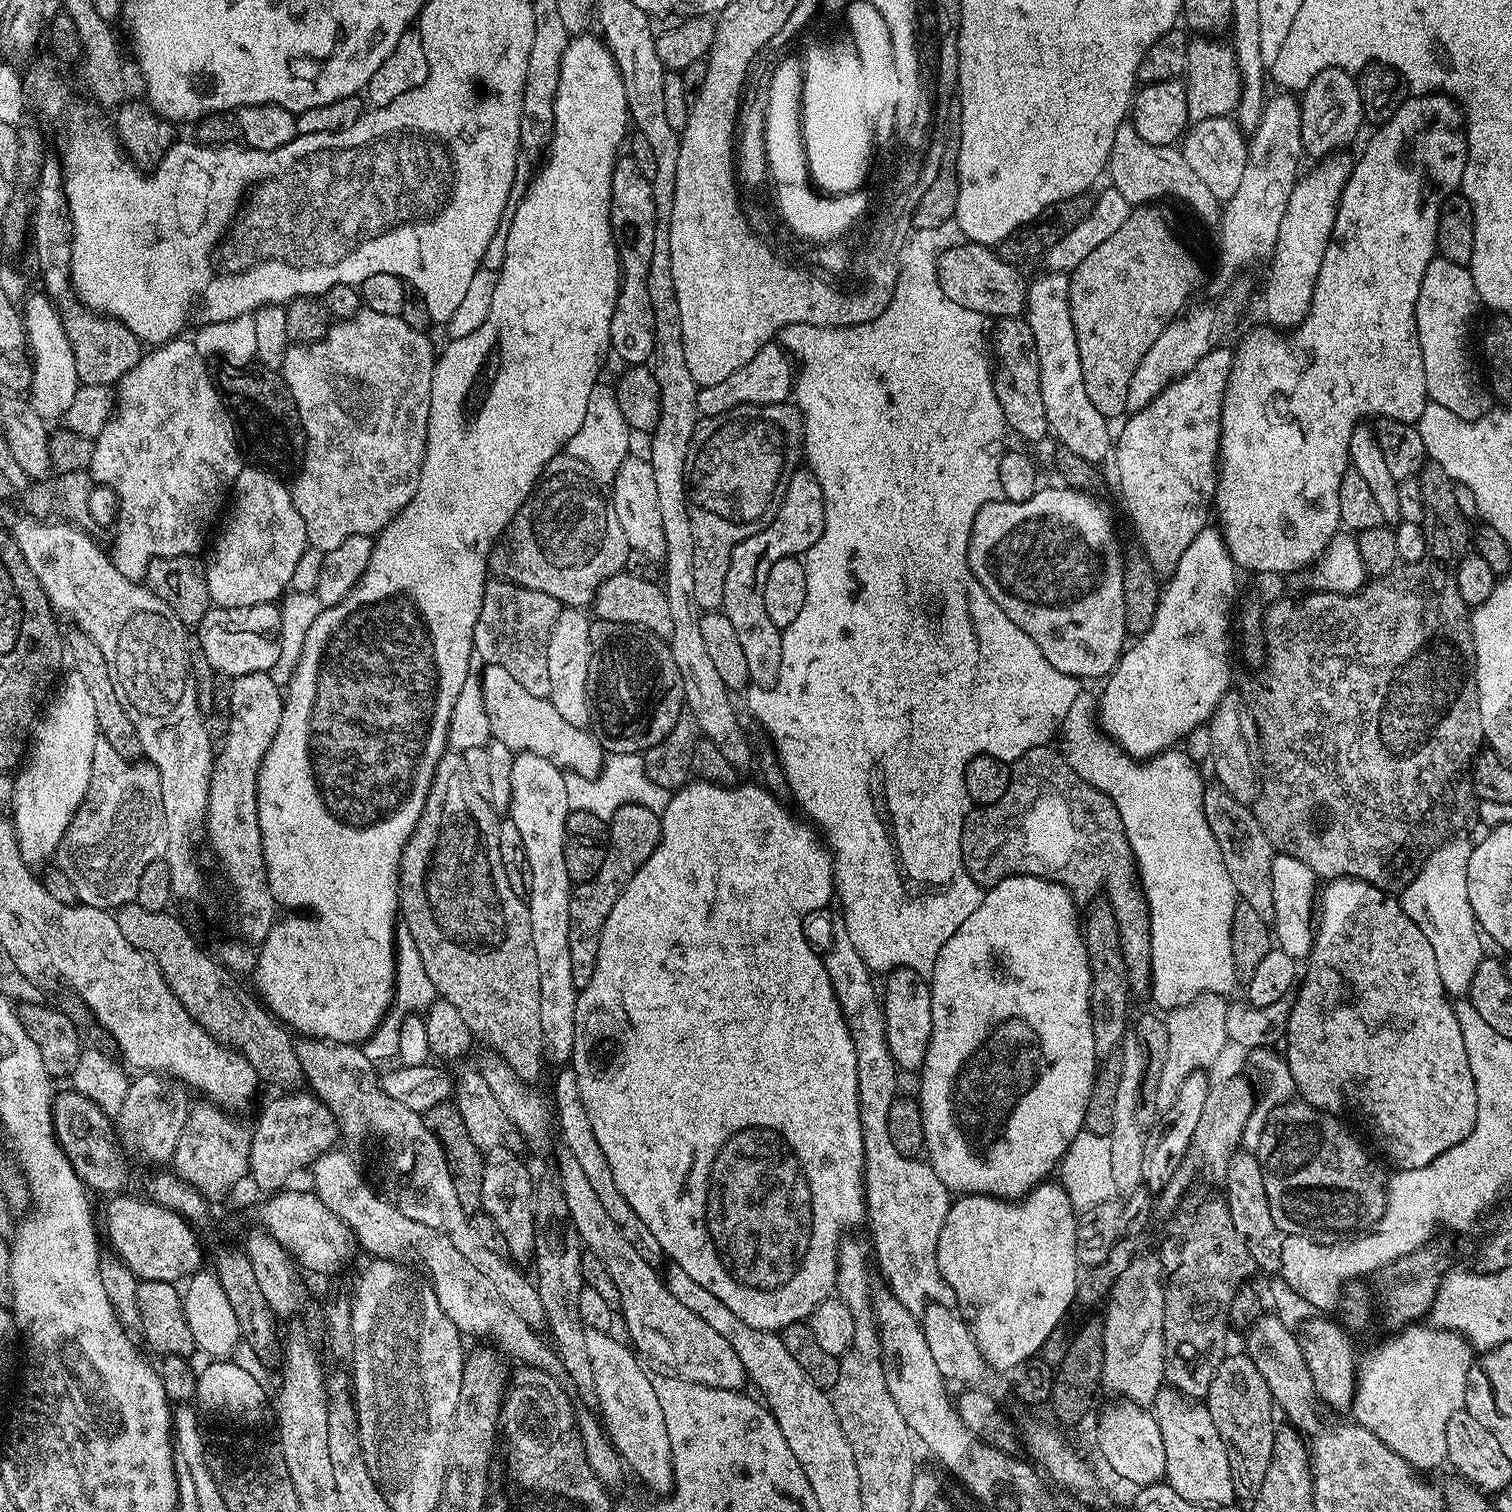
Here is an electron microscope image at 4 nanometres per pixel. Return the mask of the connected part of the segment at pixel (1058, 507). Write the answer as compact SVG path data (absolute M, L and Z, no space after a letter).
M1044 486L1021 504L1005 499L990 502L974 518L968 547L970 570L986 586L986 594L1034 638L1054 670L1085 681L1095 676L1107 677L1119 662L1130 636L1124 597L1126 552L1120 549L1111 510L1092 496L1095 495L1088 490Z

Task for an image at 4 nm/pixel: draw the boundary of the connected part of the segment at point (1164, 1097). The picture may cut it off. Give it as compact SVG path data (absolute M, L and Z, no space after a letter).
M1199 996L1186 1006L1171 1009L1167 1013L1168 1057L1162 1066L1162 1078L1158 1078L1158 1090L1156 1091L1157 1113L1170 1110L1170 1106L1174 1106L1174 1098L1178 1098L1178 1090L1182 1090L1182 1082L1186 1082L1186 1078L1190 1078L1190 1074L1211 1069L1211 1064L1223 1054L1224 1047L1229 1047L1230 1041L1226 1034L1226 1010L1228 1006L1229 1001L1224 996Z

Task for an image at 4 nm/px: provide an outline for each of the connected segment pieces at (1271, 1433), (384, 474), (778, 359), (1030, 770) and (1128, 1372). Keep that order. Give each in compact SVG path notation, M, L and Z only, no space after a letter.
M1247 1354L1239 1355L1225 1355L1210 1382L1206 1397L1210 1418L1214 1418L1214 1426L1218 1426L1218 1434L1228 1447L1232 1481L1238 1494L1243 1493L1244 1488L1250 1487L1251 1484L1253 1487L1254 1476L1252 1480L1248 1468L1263 1470L1270 1466L1277 1429L1277 1425L1272 1424L1274 1401L1270 1394L1270 1386L1266 1386L1266 1378L1258 1374L1258 1366L1254 1366Z
M361 307L360 311L348 319L337 319L328 329L328 333L318 342L313 344L292 344L284 355L284 366L282 375L294 402L298 406L298 414L302 418L304 427L304 450L302 453L302 463L295 473L290 484L292 501L302 514L302 522L306 522L306 538L311 547L329 552L346 538L355 536L372 536L379 533L393 518L396 513L404 509L414 498L418 490L418 478L420 477L420 467L424 461L424 447L428 437L428 419L430 418L430 382L432 381L432 371L436 365L437 353L432 352L432 344L428 341L427 331L419 332L414 330L404 321L403 316L391 316L390 314L378 314L374 310Z
M773 342L762 346L746 366L734 370L730 378L723 382L714 382L714 386L703 386L696 393L696 410L701 417L717 416L726 410L734 410L743 404L783 404L794 392L794 364Z
M1048 746L1031 748L1011 765L1012 780L1006 794L1002 794L998 802L969 811L962 830L964 864L970 878L981 886L991 886L1011 876L1040 876L1063 886L1080 906L1103 893L1120 923L1120 941L1124 947L1124 965L1128 968L1131 991L1147 993L1152 983L1150 913L1138 883L1136 859L1124 833L1122 818L1105 792L1082 779L1059 751L1052 750Z
M1137 1255L1128 1269L1113 1284L1111 1295L1107 1297L1108 1309L1102 1315L1104 1325L1104 1365L1102 1384L1105 1389L1117 1392L1117 1397L1141 1406L1148 1406L1156 1399L1162 1385L1164 1374L1164 1281L1160 1261L1155 1255Z

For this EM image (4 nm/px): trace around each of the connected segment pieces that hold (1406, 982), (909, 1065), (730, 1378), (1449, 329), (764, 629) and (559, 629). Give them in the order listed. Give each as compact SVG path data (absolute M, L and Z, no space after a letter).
M1332 878L1323 885L1318 896L1318 923L1312 937L1312 950L1306 957L1308 969L1303 969L1302 979L1294 992L1288 1031L1286 1033L1286 1059L1290 1074L1294 1074L1296 1091L1299 1099L1323 1112L1341 1114L1340 1112L1360 1112L1364 1120L1380 1135L1380 1144L1384 1152L1397 1165L1399 1171L1418 1170L1430 1166L1438 1154L1446 1154L1450 1146L1458 1146L1474 1130L1478 1118L1478 1094L1474 1086L1474 1074L1470 1074L1470 1062L1466 1058L1466 1042L1462 1042L1462 1030L1455 1017L1453 1001L1438 978L1438 962L1434 962L1434 950L1422 930L1404 913L1404 905L1395 895L1384 892L1361 880Z
M910 967L895 968L886 977L882 988L882 1008L885 1014L885 1034L893 1059L901 1071L919 1071L925 1060L930 1034L933 1032L933 1015L930 1009L932 989L921 972Z
M567 1150L561 1151L556 1174L566 1197L567 1212L585 1249L597 1254L609 1271L614 1286L618 1287L619 1311L635 1351L657 1375L678 1377L680 1380L694 1381L711 1388L732 1391L741 1389L747 1374L730 1342L670 1294L661 1273L643 1261L642 1254L634 1249L618 1226L611 1221L594 1186L590 1185L586 1172Z
M1439 255L1432 259L1430 266L1426 266L1416 303L1416 329L1418 346L1422 350L1422 366L1426 370L1426 390L1431 403L1446 406L1446 410L1450 410L1450 414L1457 416L1460 421L1475 421L1490 412L1488 396L1484 396L1484 388L1480 388L1476 372L1472 372L1472 364L1468 364L1468 352L1464 349L1464 324L1468 324L1469 314L1476 309L1477 299L1471 268L1458 262L1450 262Z
M797 467L790 478L790 486L784 492L784 501L778 514L761 532L734 546L730 558L730 570L726 570L726 590L724 591L723 611L738 634L738 642L746 654L750 669L750 681L757 688L772 688L782 670L782 629L770 622L766 614L766 574L770 566L787 556L799 557L808 552L818 538L826 522L824 495L818 478L807 467Z
M565 607L558 614L554 626L550 630L550 642L546 646L546 663L550 666L550 694L554 710L570 722L570 726L588 728L592 718L590 703L590 658L592 643L590 642L590 620L578 608Z

